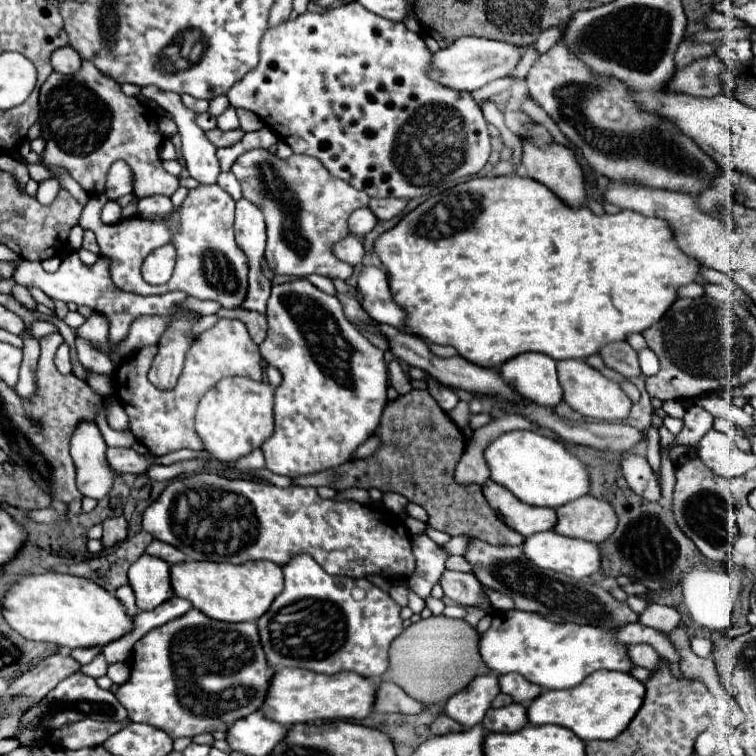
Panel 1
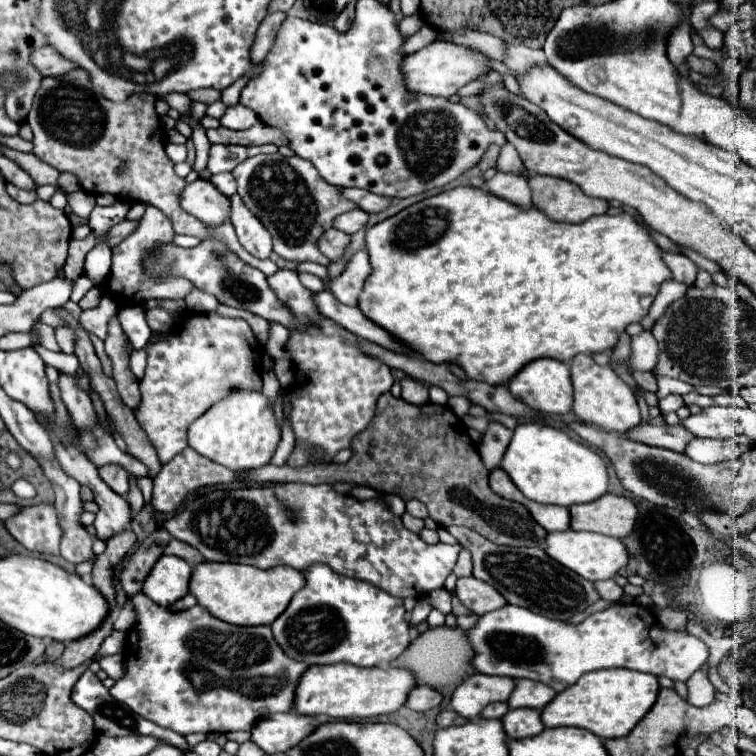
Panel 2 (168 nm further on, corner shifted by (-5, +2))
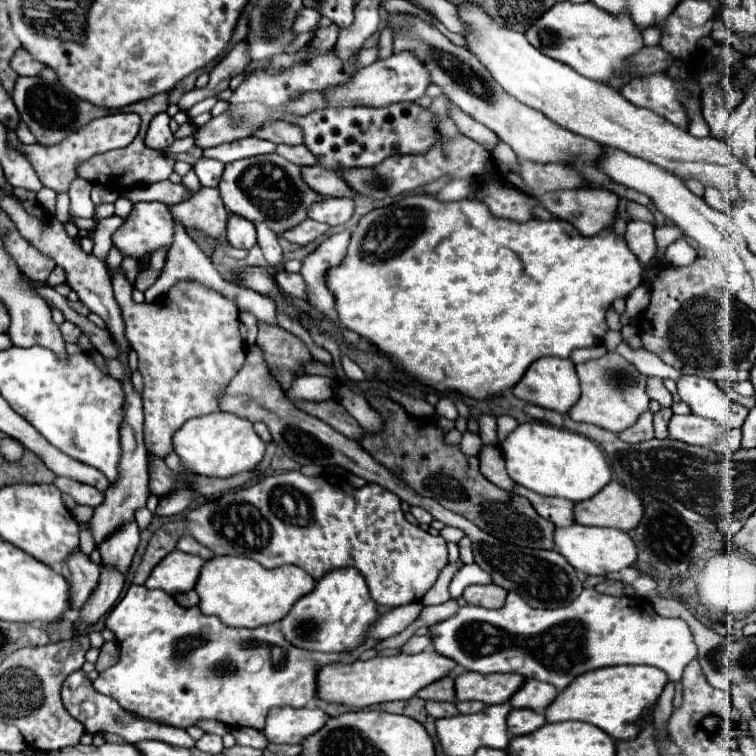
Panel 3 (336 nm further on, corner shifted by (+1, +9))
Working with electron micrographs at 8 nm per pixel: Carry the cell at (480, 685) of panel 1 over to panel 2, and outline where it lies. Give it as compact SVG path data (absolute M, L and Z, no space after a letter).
M474 674L454 690L450 704L460 716L474 720L488 704L506 702L514 686L516 680L512 678Z

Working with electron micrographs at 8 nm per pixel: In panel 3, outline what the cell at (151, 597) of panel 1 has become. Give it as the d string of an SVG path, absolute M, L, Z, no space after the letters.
M182 551L168 553L168 557L164 557L158 563L158 567L152 569L144 585L148 589L162 589L170 595L190 591L194 589L194 583L198 579L202 565L204 565L204 559L196 555L186 555Z

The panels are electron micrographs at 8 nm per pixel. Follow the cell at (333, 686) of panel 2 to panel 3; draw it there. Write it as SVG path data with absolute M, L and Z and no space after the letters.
M422 651L416 655L392 655L392 657L374 657L368 661L354 661L354 663L328 663L326 667L318 669L316 675L316 697L326 703L350 705L350 707L370 707L376 703L386 701L400 701L414 697L422 687L430 685L432 681L450 675L454 669L454 661L442 657L440 653Z

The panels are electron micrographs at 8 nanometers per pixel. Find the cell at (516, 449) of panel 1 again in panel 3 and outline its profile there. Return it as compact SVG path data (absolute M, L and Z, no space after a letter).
M540 421L520 423L502 443L508 475L522 487L548 495L564 497L570 501L586 501L594 497L610 479L612 471L606 463L602 449L580 433L552 427Z

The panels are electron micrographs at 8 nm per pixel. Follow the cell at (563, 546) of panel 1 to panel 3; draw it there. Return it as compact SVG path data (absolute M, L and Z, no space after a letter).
M574 523L570 527L556 529L554 545L558 545L558 553L562 553L574 569L578 569L586 575L604 575L604 573L622 571L624 567L630 567L636 561L634 541L628 537L628 533L624 533L620 529L584 527L584 525Z

